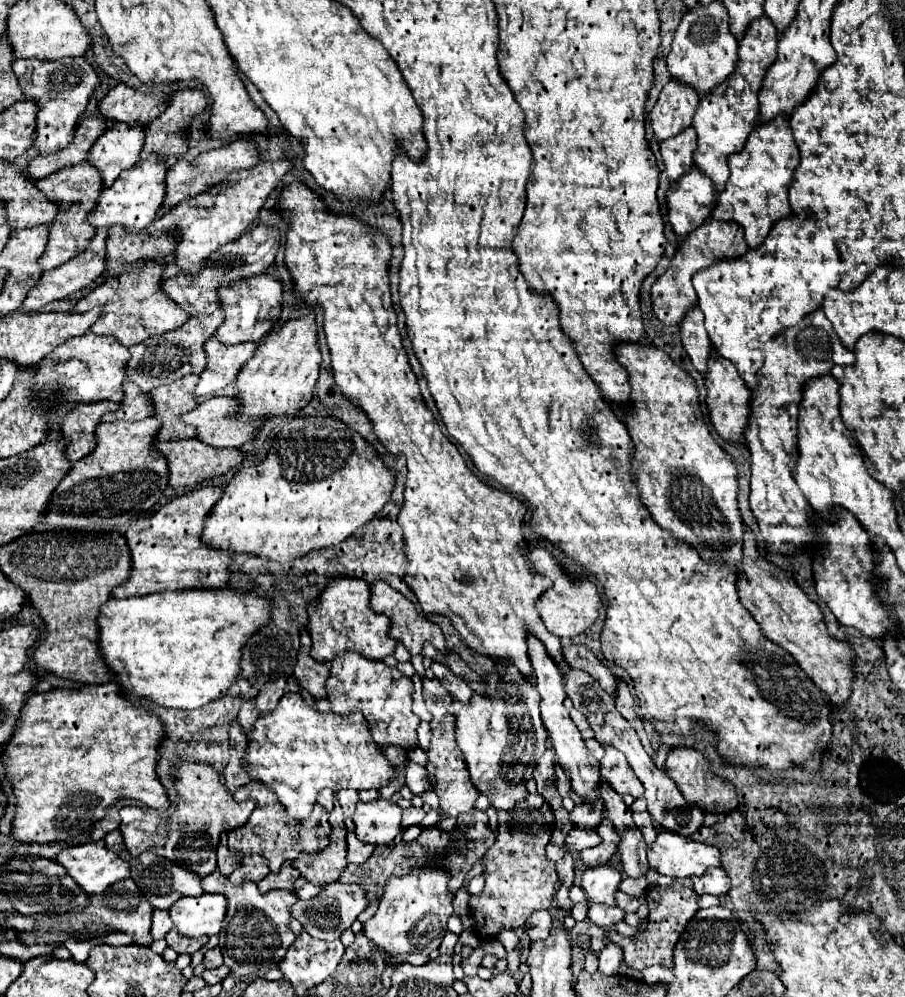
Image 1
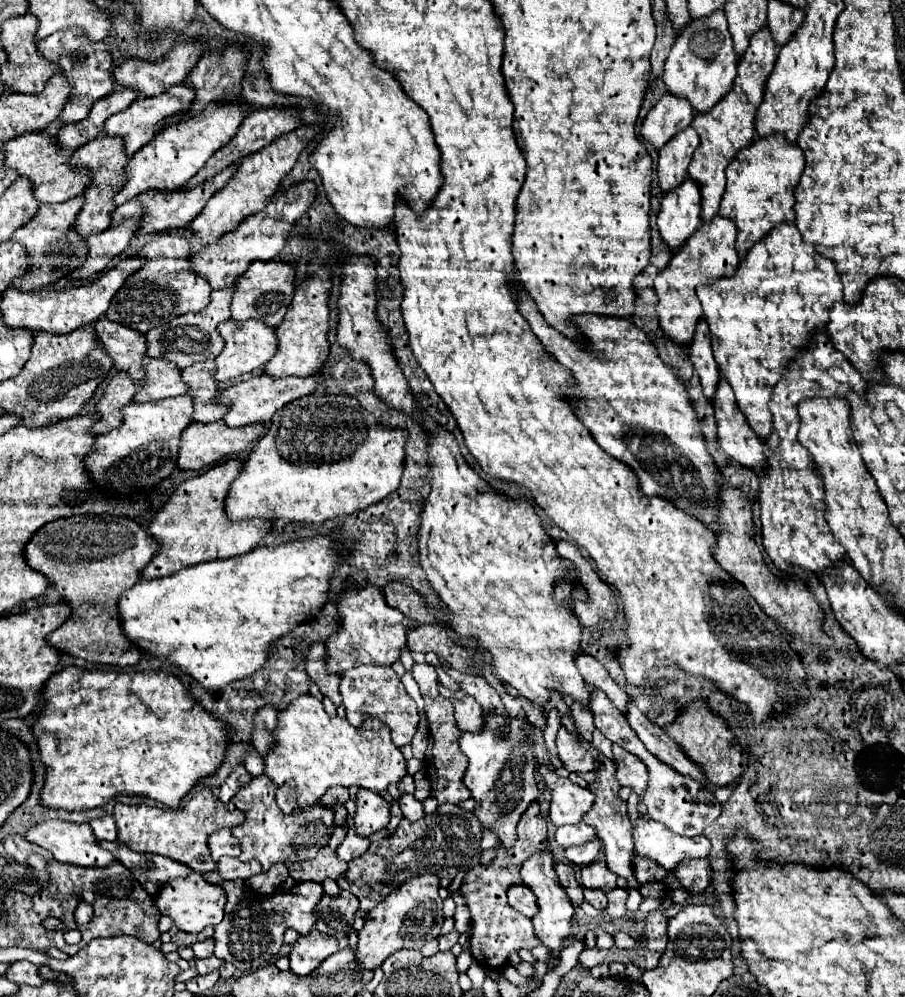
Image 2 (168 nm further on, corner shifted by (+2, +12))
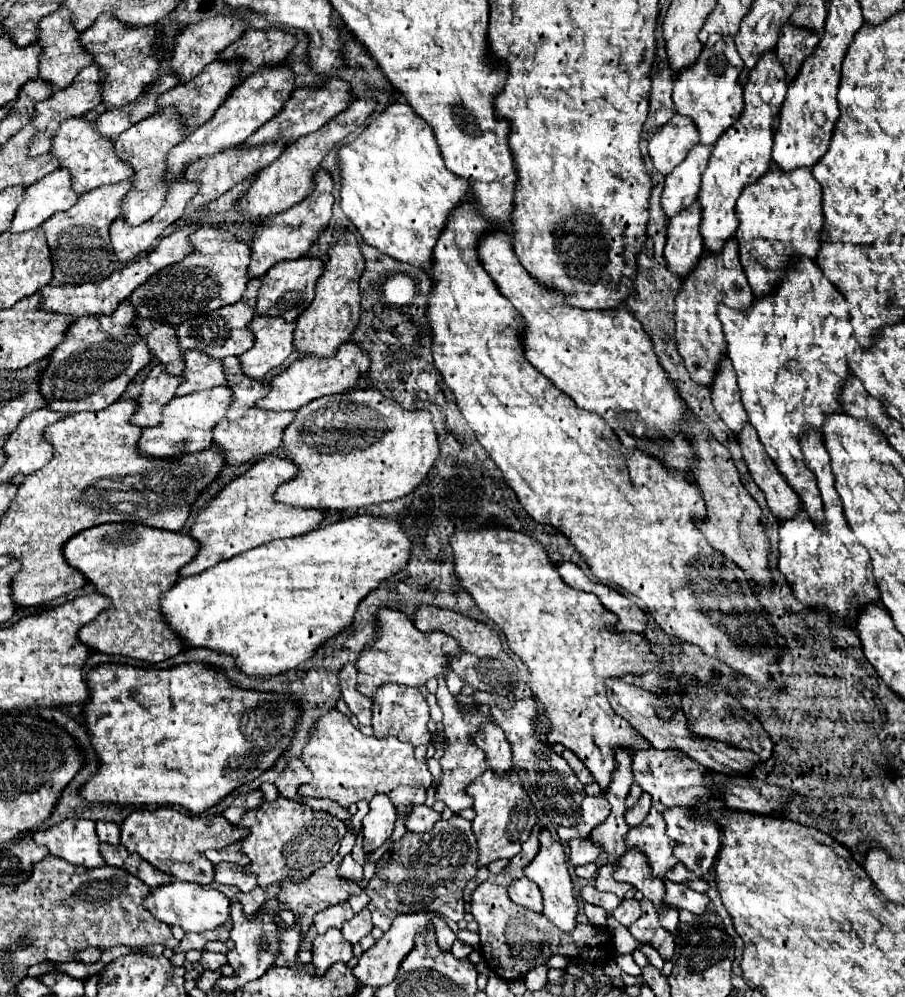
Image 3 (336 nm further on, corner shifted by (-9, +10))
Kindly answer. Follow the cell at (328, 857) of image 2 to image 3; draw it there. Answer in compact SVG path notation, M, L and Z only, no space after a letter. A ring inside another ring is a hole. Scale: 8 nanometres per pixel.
M336 855L328 865L316 869L308 879L302 879L300 883L290 883L290 879L288 879L288 881L280 883L282 889L280 889L280 893L276 895L276 899L278 899L280 905L284 905L286 909L290 909L290 911L294 913L294 917L296 917L294 923L302 929L302 935L300 935L302 939L304 939L306 931L308 931L310 925L312 925L312 917L314 917L318 911L322 911L322 909L326 909L326 907L330 907L330 905L338 905L338 903L350 901L350 897L356 897L356 895L362 893L360 887L358 887L358 883L348 883L346 879L340 879L340 877L338 877L340 861L342 861L342 857Z

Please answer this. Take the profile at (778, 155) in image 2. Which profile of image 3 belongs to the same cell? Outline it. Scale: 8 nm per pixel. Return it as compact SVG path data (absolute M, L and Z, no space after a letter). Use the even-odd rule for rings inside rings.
M796 169L790 173L770 171L764 179L760 179L760 183L748 185L736 203L736 217L740 221L736 231L740 263L758 299L770 295L772 289L782 283L790 267L788 263L794 257L808 257L816 261L824 215L820 183L816 183L810 169Z

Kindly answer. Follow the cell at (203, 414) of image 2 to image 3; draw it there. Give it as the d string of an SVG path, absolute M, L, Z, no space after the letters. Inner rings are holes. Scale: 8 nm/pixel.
M240 357L224 359L224 373L228 375L228 385L234 391L232 407L228 409L228 419L244 417L244 413L250 407L254 407L254 403L258 399L262 399L264 395L268 395L268 391L270 391L266 383L262 383L258 379L250 379L248 375L242 373Z

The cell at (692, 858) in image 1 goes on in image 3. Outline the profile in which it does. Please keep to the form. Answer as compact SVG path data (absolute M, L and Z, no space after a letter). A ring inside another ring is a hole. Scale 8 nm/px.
M656 809L640 827L634 827L626 833L624 843L628 849L636 847L646 855L652 875L656 877L664 877L664 873L676 865L676 859L672 857L672 849L676 843L668 839L666 823L662 819L662 813Z

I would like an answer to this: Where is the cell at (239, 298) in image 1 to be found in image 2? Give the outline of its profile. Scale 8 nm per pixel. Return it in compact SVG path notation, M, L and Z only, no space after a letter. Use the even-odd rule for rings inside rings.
M275 257L271 261L253 261L253 265L249 265L249 269L233 285L231 319L233 321L255 319L265 325L273 327L279 325L293 299L293 281L295 281L295 269L285 259Z

